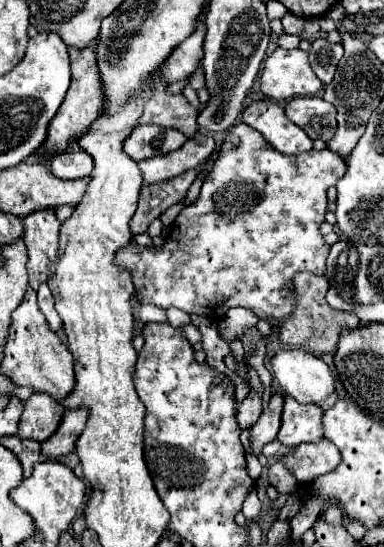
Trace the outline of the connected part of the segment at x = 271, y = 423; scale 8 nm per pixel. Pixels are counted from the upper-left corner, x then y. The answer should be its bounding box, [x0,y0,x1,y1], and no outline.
[250,394,282,456]

